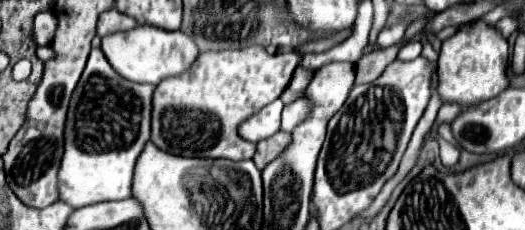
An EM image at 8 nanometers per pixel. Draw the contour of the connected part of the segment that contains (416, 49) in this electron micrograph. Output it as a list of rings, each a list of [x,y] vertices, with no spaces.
[[[413,42],[413,44],[407,44],[407,46],[403,46],[403,54],[399,54],[397,56],[397,60],[403,60],[403,62],[407,62],[407,60],[413,60],[413,58],[417,58],[421,54],[421,44],[419,42]]]

